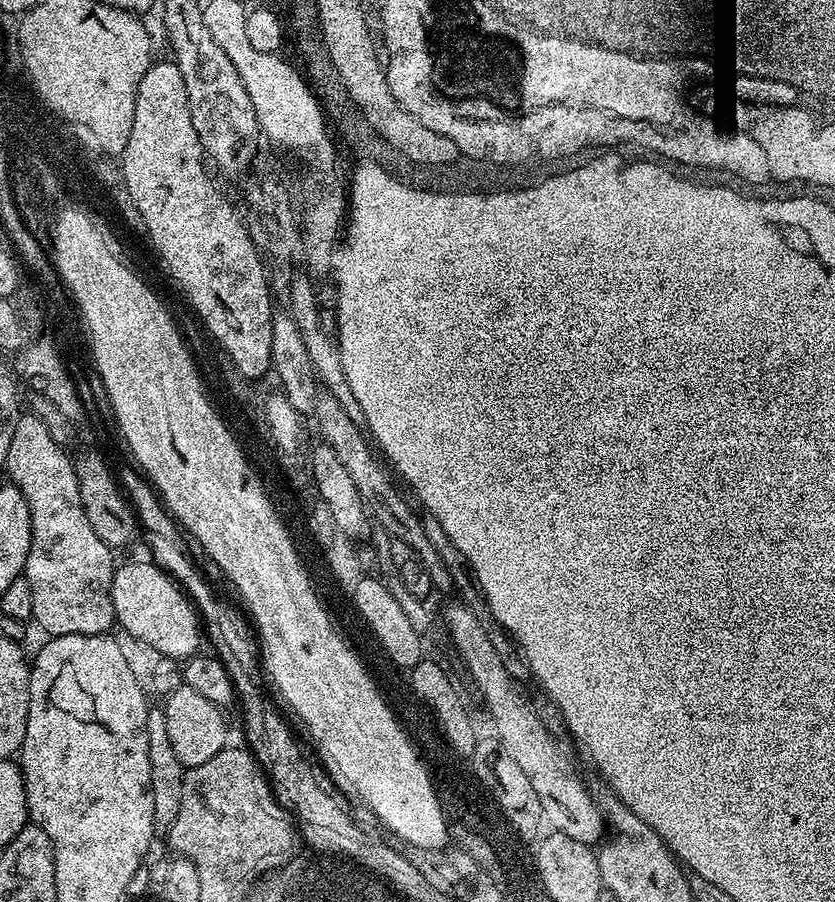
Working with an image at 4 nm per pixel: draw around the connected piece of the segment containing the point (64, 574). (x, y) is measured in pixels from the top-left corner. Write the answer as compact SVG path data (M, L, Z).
M10 446L6 471L7 479L18 490L22 490L30 506L32 541L23 576L30 582L34 593L34 624L48 632L44 634L49 637L70 634L99 636L107 633L108 627L116 624L116 611L112 605L112 576L116 573L118 564L117 561L112 561L113 549L106 542L102 542L98 534L94 534L94 526L90 526L90 518L86 518L75 463L69 468L62 468L62 455L52 456L52 448Z

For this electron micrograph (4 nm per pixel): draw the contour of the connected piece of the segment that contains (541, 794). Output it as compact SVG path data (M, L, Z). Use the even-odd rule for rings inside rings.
M452 612L448 616L448 630L469 674L484 695L484 702L492 715L492 724L496 727L495 739L504 743L506 750L510 750L510 755L514 757L514 762L518 762L526 778L530 778L534 791L538 793L538 802L542 802L542 810L546 810L548 824L555 831L570 834L570 838L575 838L577 842L596 845L606 827L604 813L593 800L589 785L584 785L575 766L564 757L563 750L548 733L547 726L532 713L531 706L512 685L515 684L514 677L504 665L501 649L496 649L495 642L488 640L483 622L472 612Z

